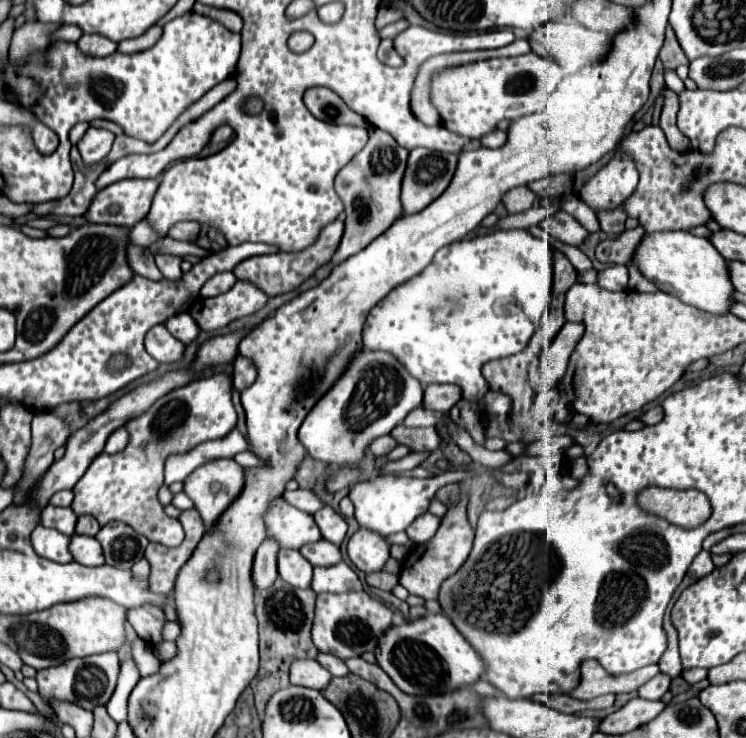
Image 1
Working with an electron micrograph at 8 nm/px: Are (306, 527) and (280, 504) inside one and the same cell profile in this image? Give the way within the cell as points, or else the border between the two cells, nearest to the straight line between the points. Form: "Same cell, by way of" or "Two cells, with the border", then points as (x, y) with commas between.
Same cell, by way of (292, 515)

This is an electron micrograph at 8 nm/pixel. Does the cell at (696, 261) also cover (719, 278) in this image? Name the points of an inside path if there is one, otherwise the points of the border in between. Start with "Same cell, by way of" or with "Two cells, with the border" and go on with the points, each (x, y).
Same cell, by way of (703, 277)

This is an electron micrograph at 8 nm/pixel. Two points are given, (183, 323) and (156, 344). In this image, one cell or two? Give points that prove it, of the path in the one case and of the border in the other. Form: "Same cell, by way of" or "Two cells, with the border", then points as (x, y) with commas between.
Two cells, with the border (164, 324), (175, 339), (186, 345)

